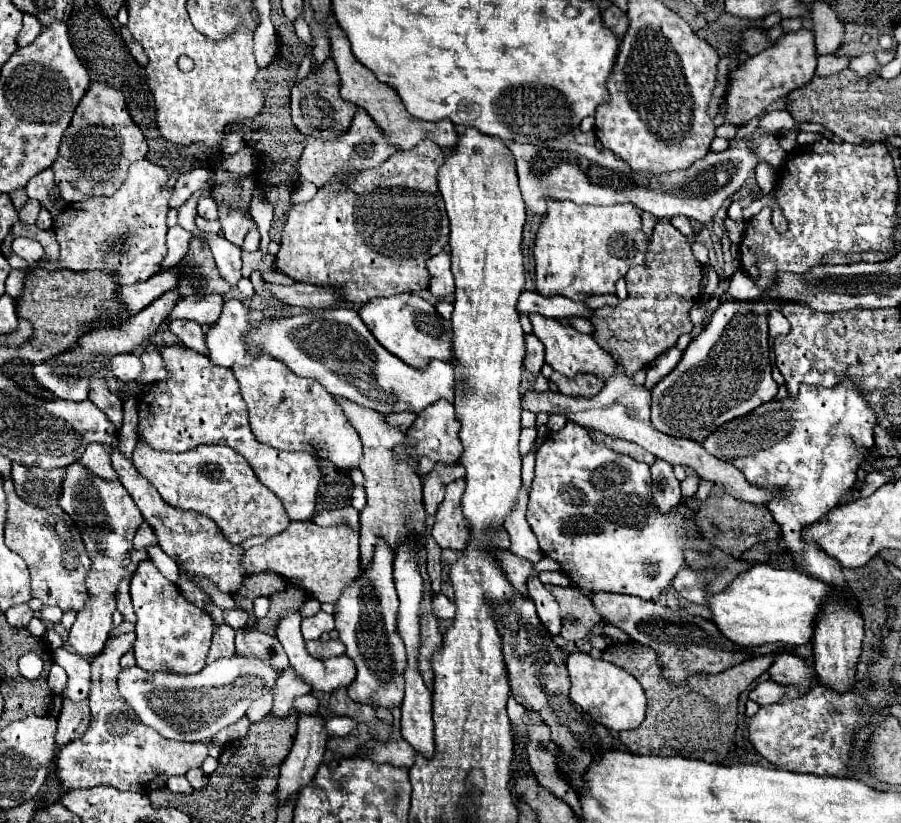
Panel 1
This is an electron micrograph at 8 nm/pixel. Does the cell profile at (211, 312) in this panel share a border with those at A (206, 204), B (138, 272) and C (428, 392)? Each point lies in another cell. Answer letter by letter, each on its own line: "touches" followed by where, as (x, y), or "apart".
A: apart
B: apart
C: touches (220, 314)

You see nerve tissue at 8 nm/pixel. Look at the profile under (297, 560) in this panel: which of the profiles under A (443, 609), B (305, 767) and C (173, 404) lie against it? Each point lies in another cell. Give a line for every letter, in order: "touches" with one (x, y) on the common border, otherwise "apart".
A: apart
B: apart
C: touches (301, 520)

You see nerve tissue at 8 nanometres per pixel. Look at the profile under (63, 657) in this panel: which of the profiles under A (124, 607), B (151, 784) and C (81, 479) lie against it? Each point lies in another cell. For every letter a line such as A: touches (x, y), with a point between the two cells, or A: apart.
A: apart
B: touches (91, 680)
C: touches (79, 655)

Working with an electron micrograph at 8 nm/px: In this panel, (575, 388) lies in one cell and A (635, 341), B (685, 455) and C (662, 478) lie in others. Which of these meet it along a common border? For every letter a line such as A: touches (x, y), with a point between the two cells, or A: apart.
A: apart
B: touches (582, 395)
C: apart

